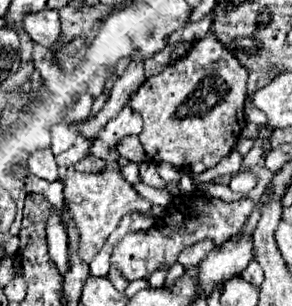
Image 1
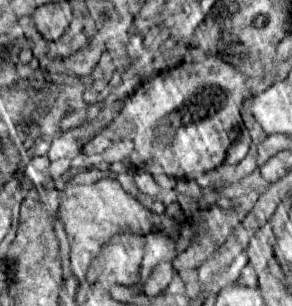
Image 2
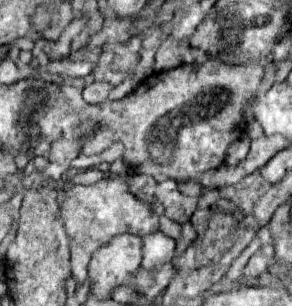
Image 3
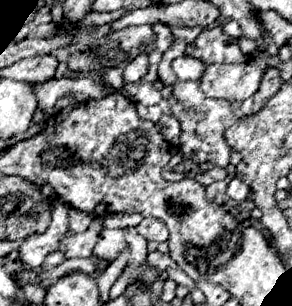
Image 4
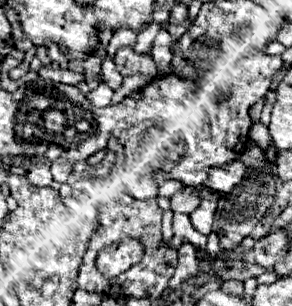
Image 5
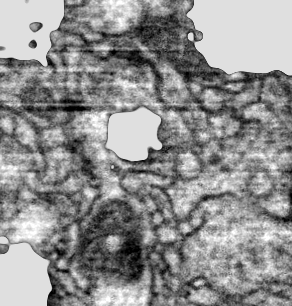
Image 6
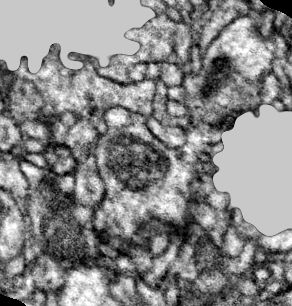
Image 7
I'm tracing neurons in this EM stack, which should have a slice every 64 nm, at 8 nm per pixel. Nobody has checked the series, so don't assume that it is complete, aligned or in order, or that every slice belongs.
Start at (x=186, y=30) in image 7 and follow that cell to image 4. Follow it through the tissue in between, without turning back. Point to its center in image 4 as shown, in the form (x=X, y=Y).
(x=238, y=189)

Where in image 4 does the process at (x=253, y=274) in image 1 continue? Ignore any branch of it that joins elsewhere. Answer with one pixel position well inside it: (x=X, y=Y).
(x=108, y=0)

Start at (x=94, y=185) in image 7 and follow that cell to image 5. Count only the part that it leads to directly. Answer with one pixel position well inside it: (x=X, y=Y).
(x=224, y=179)

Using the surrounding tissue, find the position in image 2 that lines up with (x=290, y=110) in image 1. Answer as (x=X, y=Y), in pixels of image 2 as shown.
(x=285, y=116)

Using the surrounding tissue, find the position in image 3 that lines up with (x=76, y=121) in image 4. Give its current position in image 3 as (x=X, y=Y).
(x=222, y=142)

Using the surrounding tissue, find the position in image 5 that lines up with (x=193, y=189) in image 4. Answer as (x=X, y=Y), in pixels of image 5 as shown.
(x=83, y=151)

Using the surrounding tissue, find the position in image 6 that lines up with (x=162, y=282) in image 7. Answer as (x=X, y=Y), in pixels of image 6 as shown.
(x=62, y=54)

